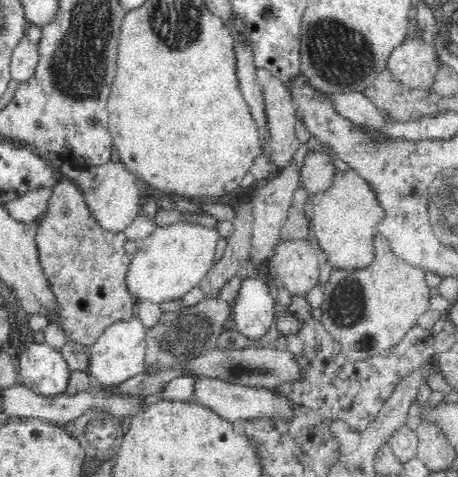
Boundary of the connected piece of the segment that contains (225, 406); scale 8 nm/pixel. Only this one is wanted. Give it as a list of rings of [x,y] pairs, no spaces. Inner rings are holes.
[[[196,375],[194,380],[194,396],[200,405],[205,405],[215,411],[220,417],[237,423],[242,419],[253,417],[288,417],[291,414],[285,400],[275,400],[265,387],[249,387],[232,384],[213,376]]]

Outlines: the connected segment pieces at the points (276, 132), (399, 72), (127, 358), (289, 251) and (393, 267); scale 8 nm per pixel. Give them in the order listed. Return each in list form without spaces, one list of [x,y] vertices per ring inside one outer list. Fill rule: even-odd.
[[[256,66],[256,76],[265,98],[273,159],[282,167],[300,146],[294,133],[296,101],[290,90],[267,68]]]
[[[404,39],[387,57],[386,73],[407,87],[432,90],[439,67],[431,43]]]
[[[139,316],[130,318],[118,318],[112,324],[108,324],[102,334],[96,338],[94,344],[88,348],[91,368],[89,373],[98,379],[101,384],[120,384],[128,382],[138,373],[144,371],[146,326]]]
[[[281,240],[273,247],[272,255],[265,266],[266,270],[275,277],[280,278],[282,284],[288,292],[293,294],[307,295],[318,284],[318,274],[314,272],[318,266],[318,255],[316,247],[307,240]]]
[[[379,231],[375,234],[375,255],[364,268],[333,267],[326,282],[320,284],[323,291],[321,321],[326,330],[341,344],[344,353],[352,360],[366,359],[382,350],[392,347],[407,330],[416,323],[419,316],[429,310],[430,287],[426,281],[426,269],[398,258],[389,240]]]

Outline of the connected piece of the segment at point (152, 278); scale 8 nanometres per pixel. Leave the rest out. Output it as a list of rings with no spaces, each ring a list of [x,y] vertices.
[[[187,221],[158,226],[146,239],[138,242],[138,249],[131,257],[127,274],[129,291],[141,301],[160,303],[178,299],[192,286],[198,286],[200,279],[211,269],[218,240],[217,227]]]

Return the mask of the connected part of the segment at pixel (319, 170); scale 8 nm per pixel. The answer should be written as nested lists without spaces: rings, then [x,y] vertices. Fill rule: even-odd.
[[[308,153],[301,168],[301,182],[312,195],[325,191],[332,184],[335,169],[328,156]]]

